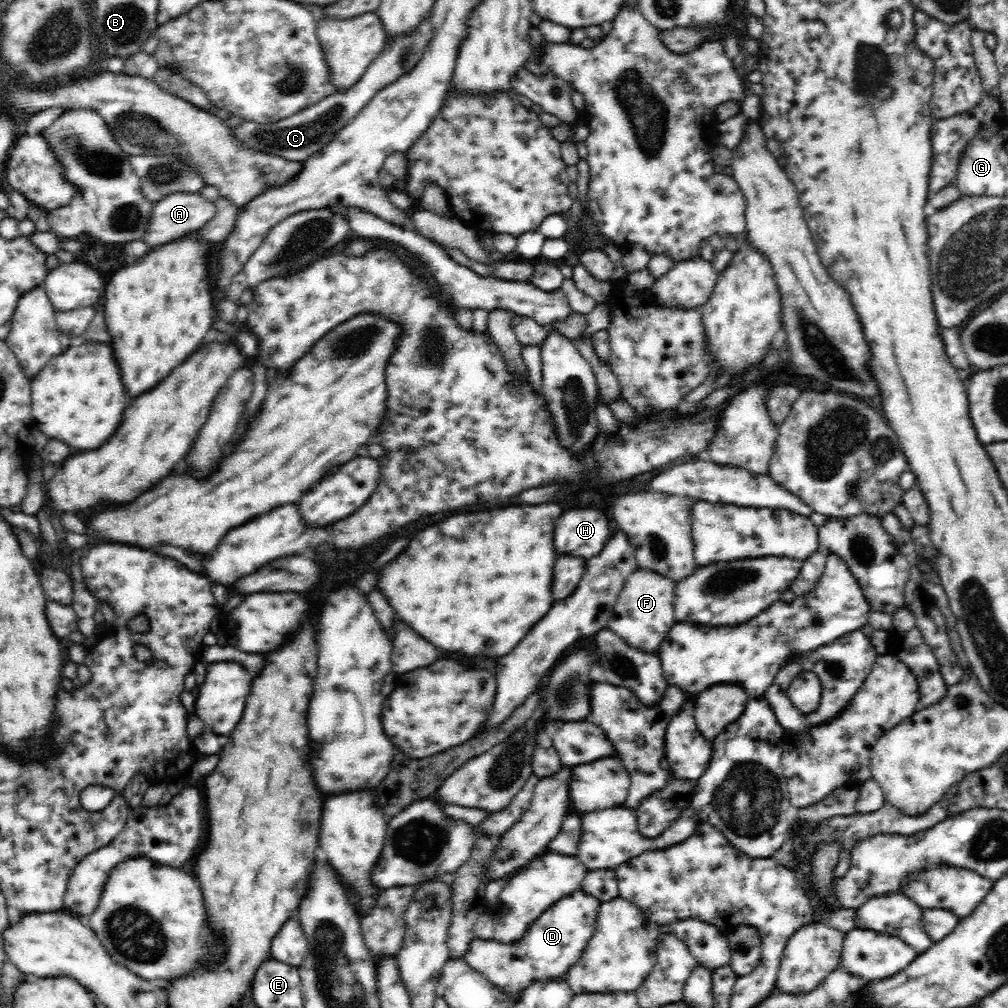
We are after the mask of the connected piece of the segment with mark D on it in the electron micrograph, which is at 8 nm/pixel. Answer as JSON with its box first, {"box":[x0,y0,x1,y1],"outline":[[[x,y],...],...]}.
{"box":[462,890,601,993],"outline":[[[576,890],[568,898],[562,898],[556,902],[545,914],[531,927],[527,936],[516,945],[504,945],[491,940],[475,939],[468,947],[462,960],[468,966],[484,976],[491,984],[500,988],[506,993],[520,993],[524,988],[528,988],[534,980],[546,980],[546,978],[565,977],[572,965],[576,964],[580,957],[584,955],[589,941],[597,926],[597,916],[601,903],[589,894],[584,894],[581,890]]]}

